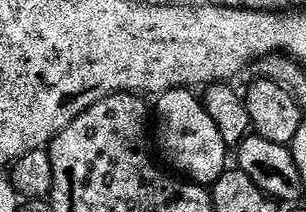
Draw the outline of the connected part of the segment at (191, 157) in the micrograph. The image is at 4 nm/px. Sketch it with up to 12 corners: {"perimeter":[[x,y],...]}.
{"perimeter":[[190,89],[158,95],[159,146],[210,187],[229,148]]}

